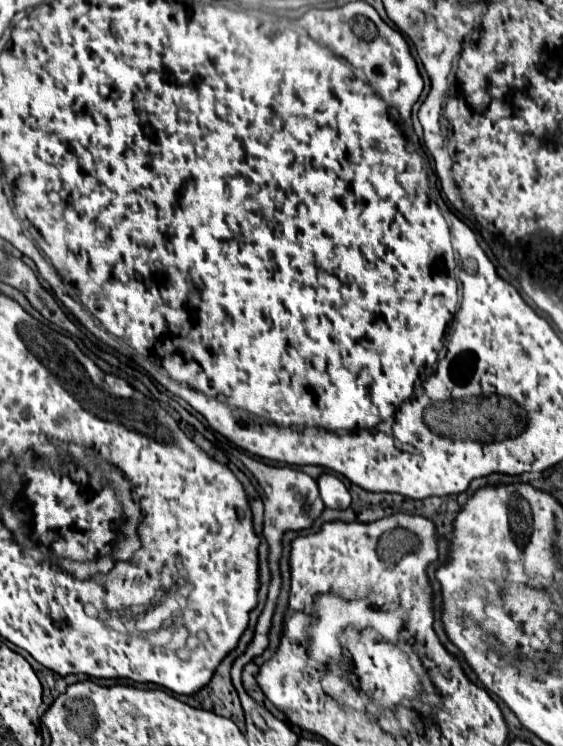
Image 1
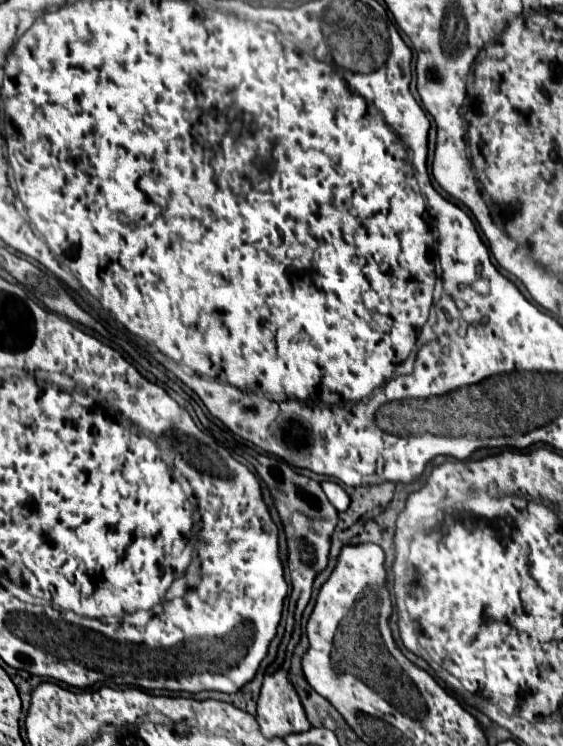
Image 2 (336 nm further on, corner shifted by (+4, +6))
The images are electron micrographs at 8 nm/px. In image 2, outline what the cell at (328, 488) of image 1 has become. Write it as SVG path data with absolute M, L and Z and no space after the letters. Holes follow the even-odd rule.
M323 482L321 486L323 486L323 492L327 494L329 502L331 502L339 512L347 510L347 506L349 506L349 496L345 494L345 490L343 490L337 482Z

